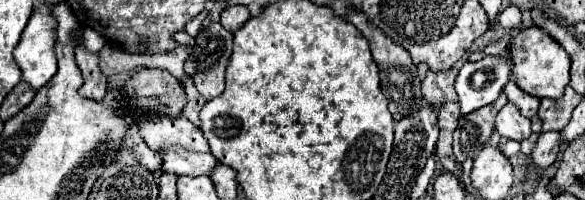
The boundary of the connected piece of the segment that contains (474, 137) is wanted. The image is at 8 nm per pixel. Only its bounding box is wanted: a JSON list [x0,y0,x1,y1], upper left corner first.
[453,95,507,163]

